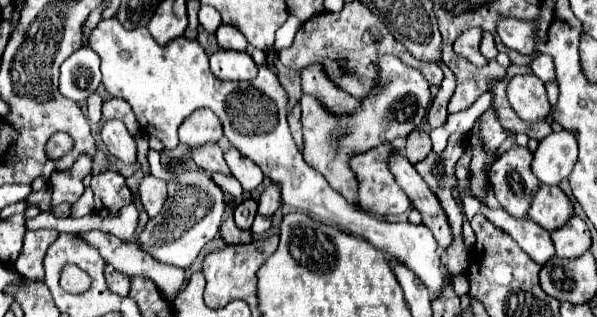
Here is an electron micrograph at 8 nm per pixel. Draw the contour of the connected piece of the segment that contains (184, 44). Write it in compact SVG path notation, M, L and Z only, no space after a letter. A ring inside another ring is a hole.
M116 18L102 20L98 24L98 28L90 36L90 48L102 60L102 64L100 64L102 66L102 84L108 90L108 94L114 96L114 98L126 100L130 104L132 112L136 114L136 120L138 120L140 128L146 130L152 136L158 136L158 140L164 144L166 150L172 150L172 148L178 146L178 140L176 140L178 138L178 126L182 124L184 118L188 118L196 108L210 108L220 118L220 122L224 126L224 136L228 138L228 142L234 148L238 148L244 156L252 158L262 168L266 178L270 178L274 182L280 182L282 202L286 206L292 206L292 208L296 208L296 210L323 223L334 222L334 224L346 228L348 232L362 236L374 248L382 250L384 258L390 264L406 264L406 268L410 268L424 282L424 286L428 288L432 298L440 296L440 292L448 284L446 282L448 274L446 274L446 268L440 262L438 244L436 244L432 232L424 224L420 224L420 226L414 226L410 222L390 224L390 222L380 222L380 220L372 218L366 212L360 212L358 208L348 204L344 200L344 196L340 196L336 190L332 190L330 184L324 180L324 176L320 176L314 168L308 168L308 164L304 162L302 154L296 148L296 142L290 134L290 126L288 126L288 120L286 120L288 94L282 88L278 76L274 72L268 72L268 66L260 66L258 76L254 80L248 80L248 82L222 82L222 80L216 80L212 76L210 66L208 66L208 56L196 40L176 38L168 46L160 48L146 28L136 28L136 30L130 32L130 30L122 28L122 24Z

